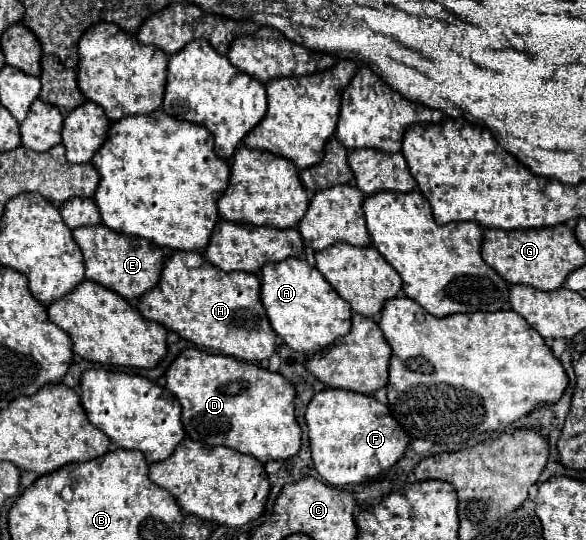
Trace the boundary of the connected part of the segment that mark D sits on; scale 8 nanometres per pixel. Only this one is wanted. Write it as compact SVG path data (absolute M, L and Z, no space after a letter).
M185 349L167 369L165 373L165 379L167 379L167 389L177 397L177 401L181 403L183 407L183 425L185 425L185 431L191 439L195 441L203 441L203 445L227 445L231 449L237 449L241 453L249 453L253 457L257 457L261 463L267 463L267 461L283 461L283 459L289 459L293 457L299 449L301 449L301 427L297 425L297 419L295 419L295 405L293 405L293 399L295 399L295 387L281 375L281 373L273 373L273 371L267 371L259 365L253 365L253 363L245 363L245 361L237 361L235 357L227 357L227 355L221 355L221 353L205 353L201 349Z

